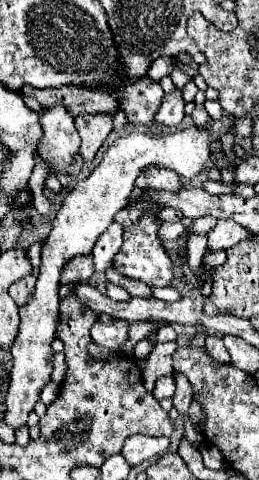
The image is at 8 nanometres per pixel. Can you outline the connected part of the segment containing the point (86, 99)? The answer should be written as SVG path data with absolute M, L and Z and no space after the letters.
M64 85L58 89L36 89L36 87L22 87L22 91L34 97L44 109L62 103L72 115L80 113L116 113L116 97L106 95L100 89L90 87L76 87Z

